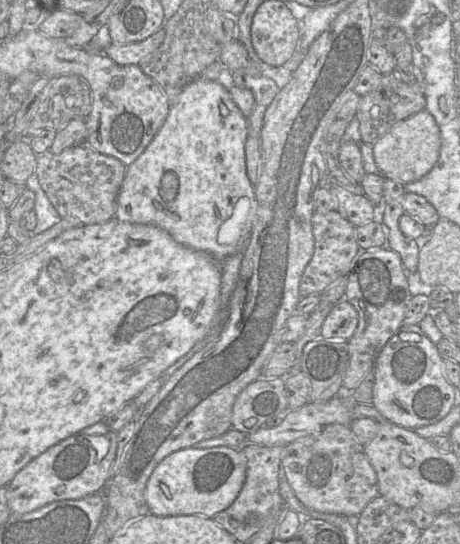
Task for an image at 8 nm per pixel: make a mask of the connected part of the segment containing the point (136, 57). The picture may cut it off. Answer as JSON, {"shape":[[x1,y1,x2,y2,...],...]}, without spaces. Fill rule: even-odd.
{"shape":[[161,27,143,41,126,45,110,44,103,53,118,65,138,65,160,46,164,37,165,30]]}

